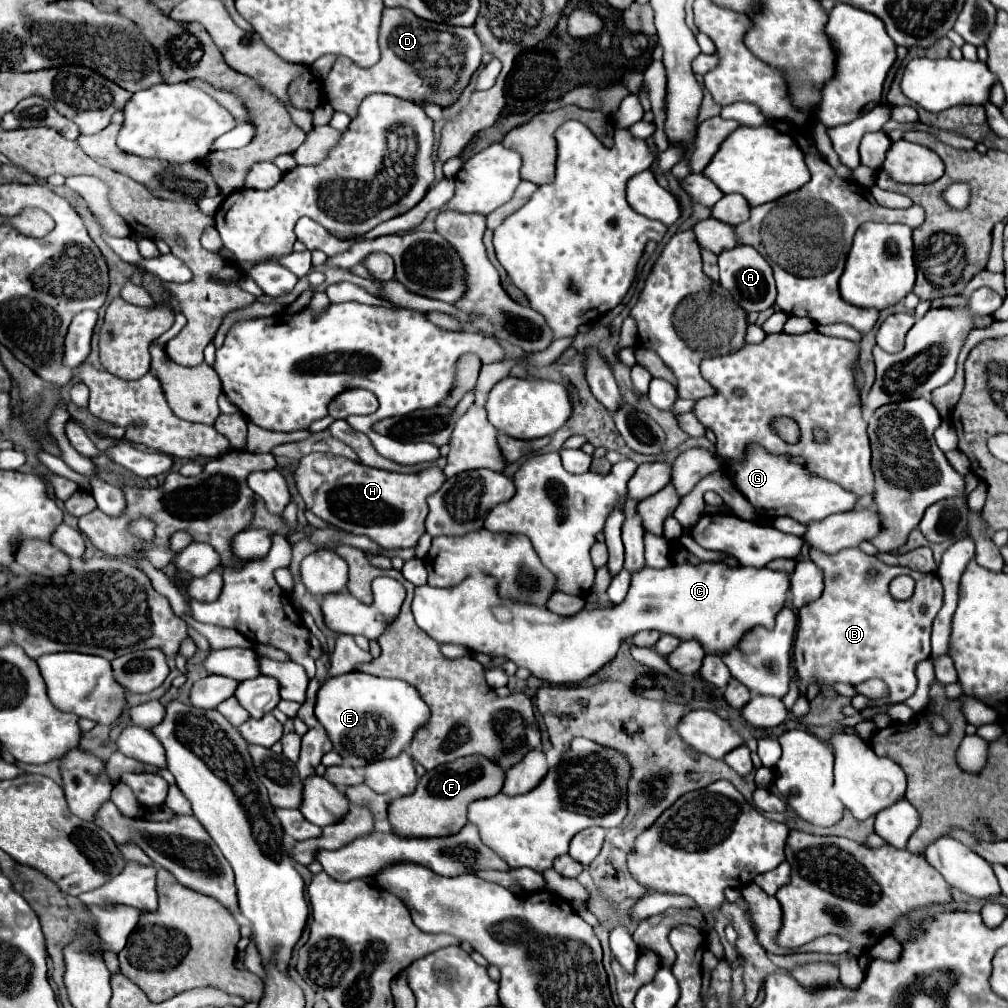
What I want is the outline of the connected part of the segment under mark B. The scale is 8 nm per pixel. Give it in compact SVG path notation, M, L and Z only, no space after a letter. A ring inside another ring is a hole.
M810 549L810 559L824 571L824 583L826 583L826 587L824 587L824 593L822 593L822 597L820 597L818 601L814 601L814 603L810 603L810 605L806 605L806 607L802 607L802 609L798 611L798 629L796 629L796 641L794 641L794 663L796 663L796 669L798 669L798 673L800 673L800 679L802 679L804 683L816 683L816 685L820 687L820 693L822 693L822 689L828 691L834 683L852 683L852 685L858 685L858 683L862 683L862 681L866 681L866 679L878 677L878 679L884 679L884 681L888 683L888 687L890 687L890 697L884 699L884 701L876 701L876 703L902 703L902 701L906 701L908 697L912 697L914 691L916 691L916 673L914 673L914 671L916 671L916 663L922 661L922 659L926 659L926 657L930 657L932 621L934 621L936 613L938 613L940 607L942 607L942 583L940 583L940 579L938 579L934 573L918 573L918 571L912 571L912 569L908 569L908 567L892 567L892 565L886 565L886 563L882 563L878 557L866 555L866 553L860 551L860 549L844 549L844 551L836 553L836 555L828 555L828 553L820 551L820 549ZM870 567L874 567L874 569L878 571L878 577L876 577L876 579L868 579L868 569L870 569ZM898 575L910 575L910 577L916 581L916 591L914 591L914 597L912 597L910 601L898 601L898 599L890 597L888 585L890 585L890 581L892 581L894 577L898 577Z

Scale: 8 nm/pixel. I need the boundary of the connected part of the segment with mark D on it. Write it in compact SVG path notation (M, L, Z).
M384 9L380 25L382 57L376 65L362 69L350 59L338 57L328 79L322 83L328 103L350 117L358 115L362 99L370 93L390 93L412 103L434 103L450 107L458 101L470 77L482 63L482 43L474 27L452 27L416 17L408 9Z

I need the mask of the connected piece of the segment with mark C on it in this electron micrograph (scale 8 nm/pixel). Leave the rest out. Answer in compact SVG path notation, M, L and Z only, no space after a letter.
M700 563L700 565L670 565L664 569L636 571L626 599L612 609L578 611L572 617L560 617L550 613L546 607L532 607L502 599L496 589L496 581L488 575L474 573L460 585L450 589L434 589L430 585L416 587L412 613L422 631L426 631L438 643L462 643L476 653L494 657L508 657L518 667L530 669L536 677L554 685L574 685L596 673L616 655L622 639L636 635L638 631L658 629L660 633L672 633L682 641L698 639L706 653L718 653L732 649L740 637L756 627L772 627L776 613L784 607L790 589L790 575L784 571L770 571L768 567L726 567L724 563Z

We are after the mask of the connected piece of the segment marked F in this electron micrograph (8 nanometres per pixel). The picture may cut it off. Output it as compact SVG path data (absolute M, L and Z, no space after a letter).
M466 755L464 759L444 763L442 767L428 771L416 785L414 793L398 797L390 803L388 809L390 825L398 835L404 837L454 835L468 823L466 819L468 805L476 799L496 795L504 785L504 775L506 773L502 767L496 767L496 763L480 755Z

